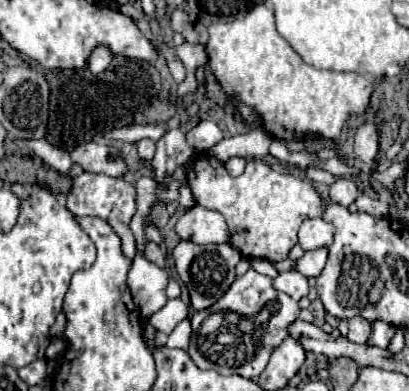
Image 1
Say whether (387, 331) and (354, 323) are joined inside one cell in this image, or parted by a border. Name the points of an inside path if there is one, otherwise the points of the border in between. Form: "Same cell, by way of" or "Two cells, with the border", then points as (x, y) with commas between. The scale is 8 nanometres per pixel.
Two cells, with the border (366, 344), (372, 332), (371, 323)

